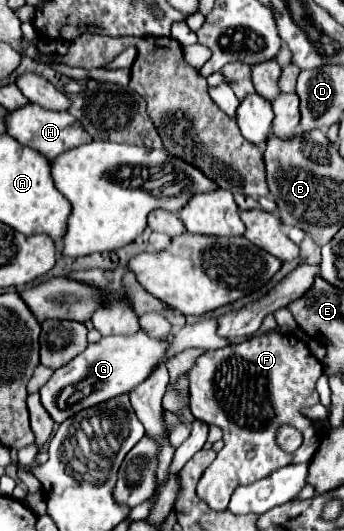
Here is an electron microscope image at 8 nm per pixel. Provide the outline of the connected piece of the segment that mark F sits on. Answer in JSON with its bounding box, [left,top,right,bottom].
[190,334,322,510]

